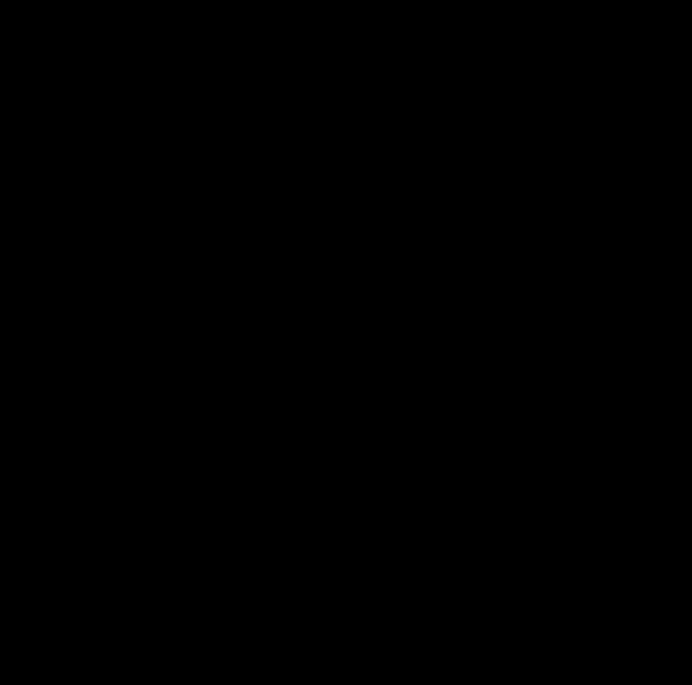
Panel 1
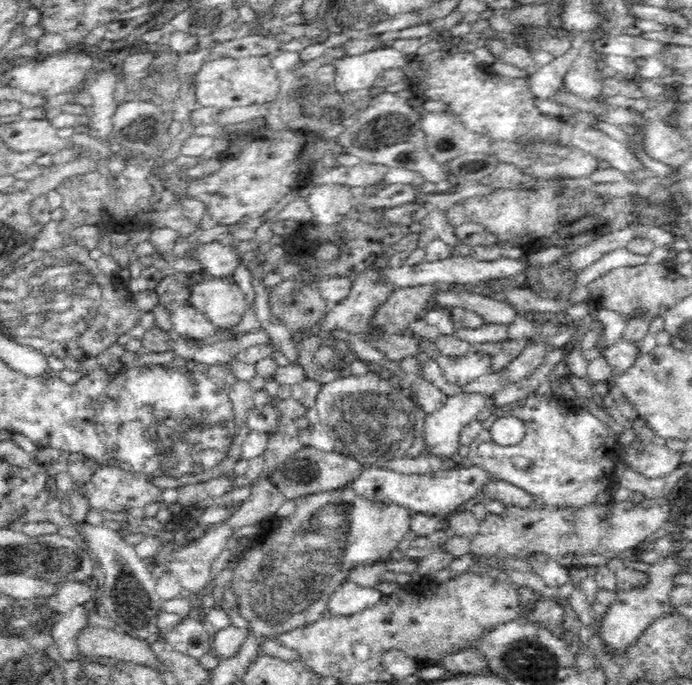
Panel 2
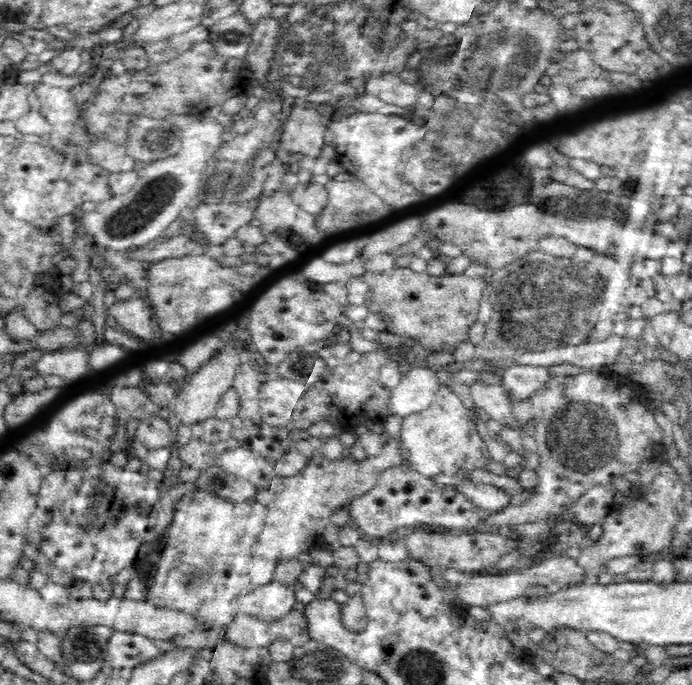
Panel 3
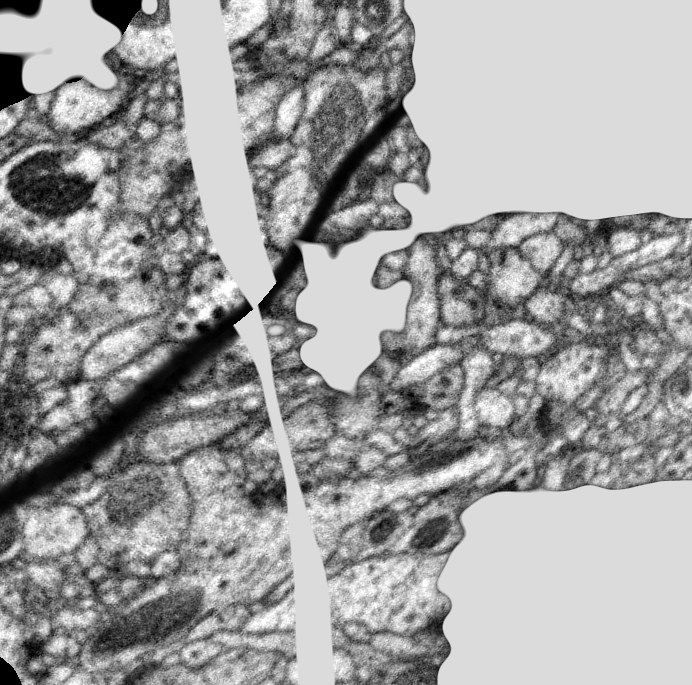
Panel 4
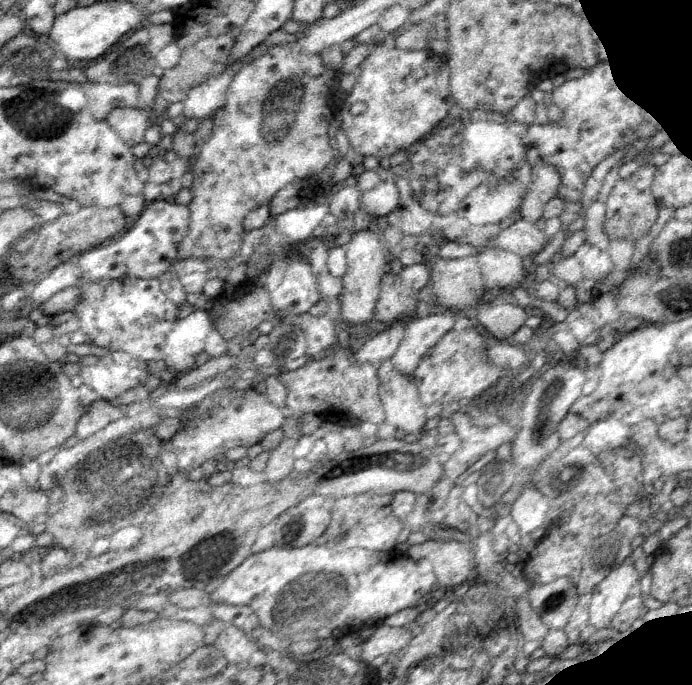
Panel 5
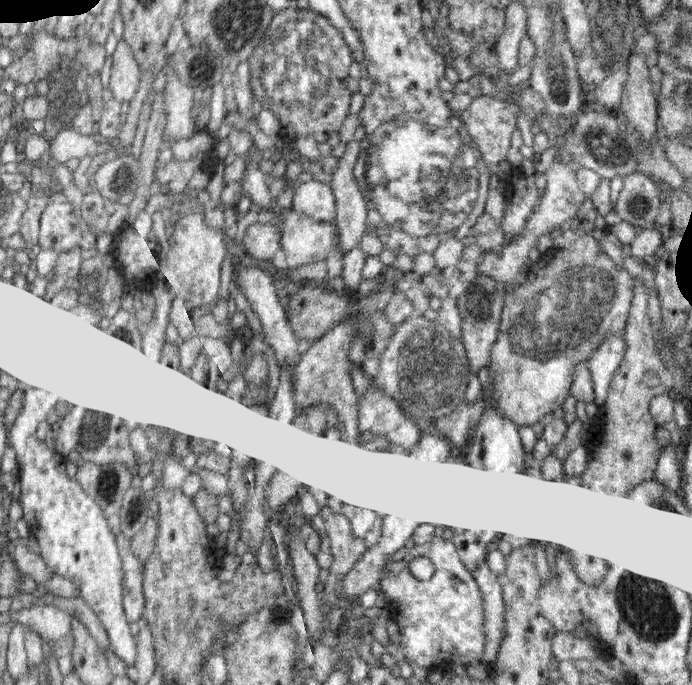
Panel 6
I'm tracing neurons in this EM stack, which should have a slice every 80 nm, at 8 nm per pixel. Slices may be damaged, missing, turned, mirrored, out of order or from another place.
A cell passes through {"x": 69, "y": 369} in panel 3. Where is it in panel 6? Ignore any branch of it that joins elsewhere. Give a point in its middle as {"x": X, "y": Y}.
{"x": 351, "y": 209}

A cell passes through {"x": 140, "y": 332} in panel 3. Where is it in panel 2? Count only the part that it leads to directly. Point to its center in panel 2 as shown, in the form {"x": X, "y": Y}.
{"x": 219, "y": 259}

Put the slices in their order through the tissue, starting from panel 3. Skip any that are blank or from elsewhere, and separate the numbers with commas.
3, 5, 4, 6, 2

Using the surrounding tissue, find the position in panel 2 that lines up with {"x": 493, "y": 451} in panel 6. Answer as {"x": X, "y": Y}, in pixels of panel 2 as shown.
{"x": 441, "y": 486}

